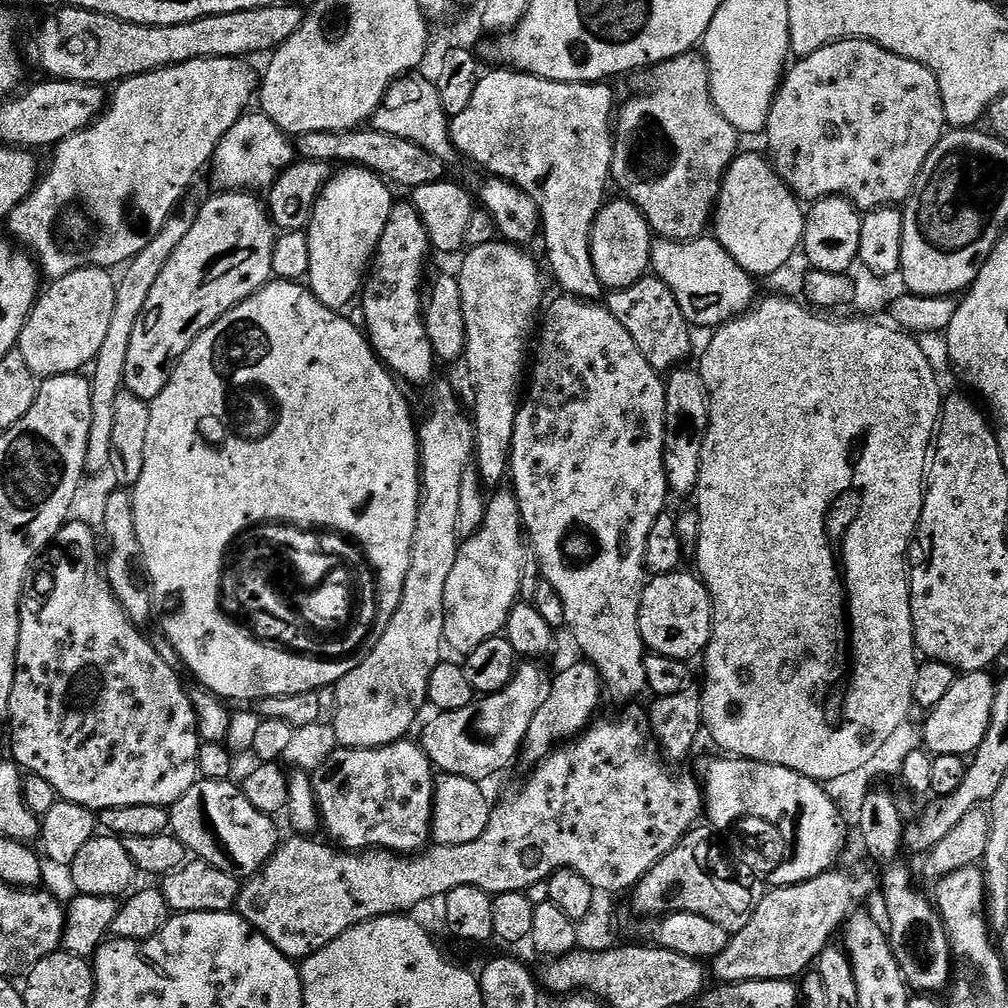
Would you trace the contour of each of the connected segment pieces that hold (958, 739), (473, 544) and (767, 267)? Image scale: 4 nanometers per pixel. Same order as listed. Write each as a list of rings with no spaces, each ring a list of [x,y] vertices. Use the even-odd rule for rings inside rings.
[[[985,670],[983,672],[966,672],[957,675],[956,681],[946,690],[942,702],[936,708],[927,713],[928,721],[922,724],[922,740],[936,756],[962,756],[971,757],[982,746],[982,742],[987,736],[988,727],[991,724],[992,711],[994,710],[996,698],[997,681],[992,680],[993,673]]]
[[[511,490],[496,492],[493,496],[491,493],[482,526],[460,544],[454,570],[450,570],[450,578],[446,578],[444,644],[447,647],[469,654],[507,629],[508,616],[521,599],[520,587],[526,571],[524,548],[526,552],[516,493]]]
[[[756,152],[737,155],[720,182],[720,196],[716,199],[714,213],[714,237],[736,260],[738,266],[753,278],[772,276],[780,272],[792,260],[795,252],[801,251],[804,243],[805,209],[801,201],[778,175],[775,167]]]

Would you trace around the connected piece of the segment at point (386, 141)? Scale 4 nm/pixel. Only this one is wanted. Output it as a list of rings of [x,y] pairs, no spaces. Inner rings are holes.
[[[361,126],[351,132],[314,130],[314,134],[295,137],[294,148],[301,160],[322,162],[329,166],[368,168],[385,181],[393,185],[401,184],[402,187],[408,188],[407,190],[414,190],[423,184],[433,184],[446,176],[446,164],[441,157],[433,156],[431,152],[414,142],[406,142],[402,138],[376,132],[371,126]]]

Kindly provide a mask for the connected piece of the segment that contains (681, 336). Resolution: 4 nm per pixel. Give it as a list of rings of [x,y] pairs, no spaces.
[[[643,276],[634,286],[613,291],[609,296],[606,300],[608,311],[614,314],[614,318],[618,318],[618,322],[622,322],[622,326],[626,326],[630,338],[634,338],[638,350],[642,350],[646,362],[650,362],[655,372],[667,374],[691,354],[693,329],[683,316],[670,286],[660,280],[659,276]]]

